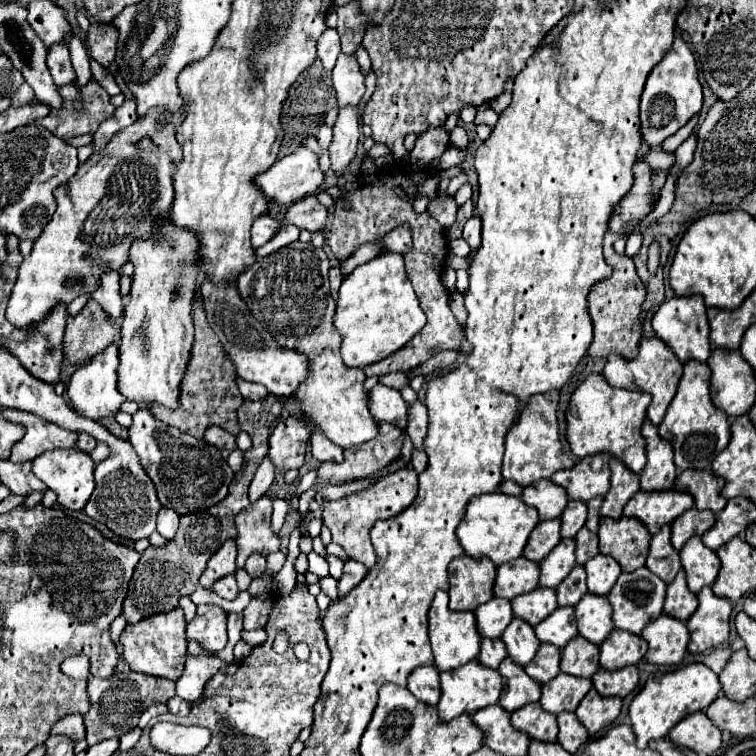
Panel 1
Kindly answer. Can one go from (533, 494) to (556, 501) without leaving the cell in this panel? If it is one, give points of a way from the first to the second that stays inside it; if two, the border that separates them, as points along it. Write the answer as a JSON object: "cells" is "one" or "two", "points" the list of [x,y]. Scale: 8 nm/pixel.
{"cells":"one","points":[[544,497]]}

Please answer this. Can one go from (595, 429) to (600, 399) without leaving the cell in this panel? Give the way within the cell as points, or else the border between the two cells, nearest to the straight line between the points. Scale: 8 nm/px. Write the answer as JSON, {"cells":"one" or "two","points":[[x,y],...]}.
{"cells":"one","points":[[606,419]]}

